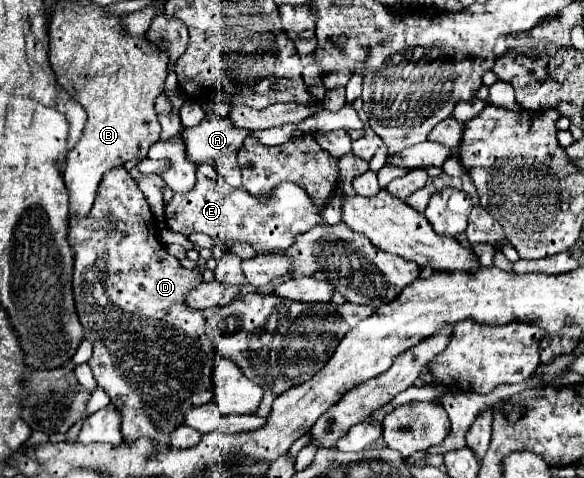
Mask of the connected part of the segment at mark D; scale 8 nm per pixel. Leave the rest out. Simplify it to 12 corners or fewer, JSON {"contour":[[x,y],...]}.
{"contour":[[124,167],[72,217],[74,299],[124,441],[212,401],[202,283]]}

